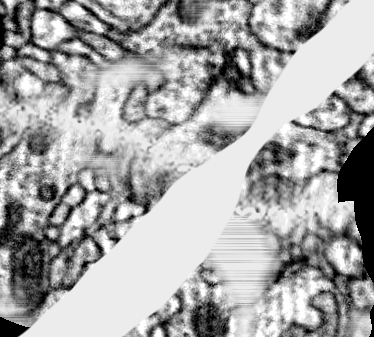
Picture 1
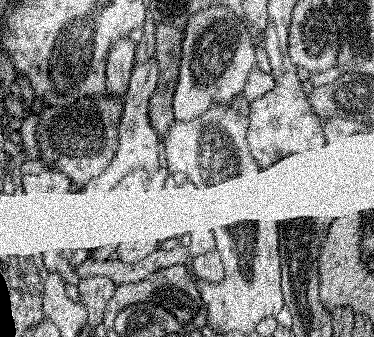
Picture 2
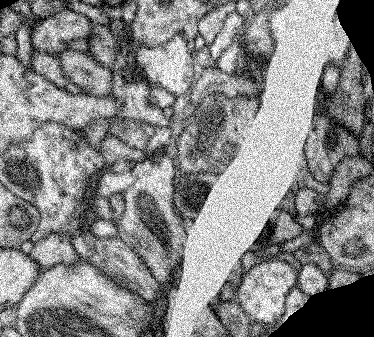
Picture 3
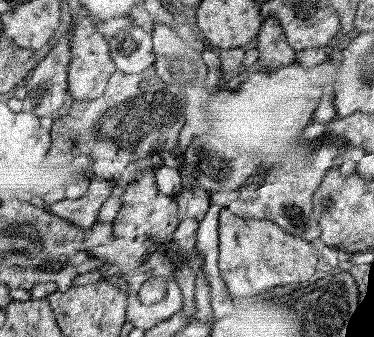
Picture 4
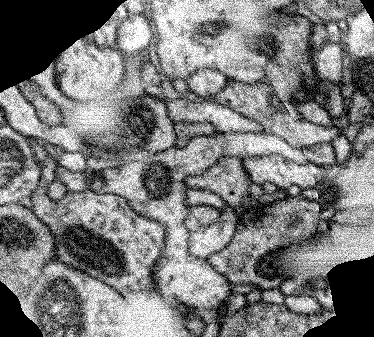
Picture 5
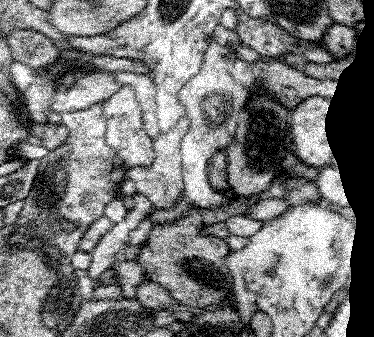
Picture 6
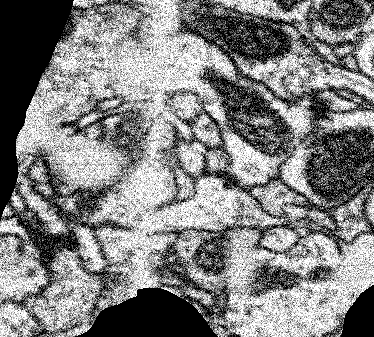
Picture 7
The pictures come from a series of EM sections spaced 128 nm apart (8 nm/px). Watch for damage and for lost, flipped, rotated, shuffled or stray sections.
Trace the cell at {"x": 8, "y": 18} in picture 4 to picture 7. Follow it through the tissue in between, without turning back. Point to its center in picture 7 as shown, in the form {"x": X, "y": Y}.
{"x": 277, "y": 300}

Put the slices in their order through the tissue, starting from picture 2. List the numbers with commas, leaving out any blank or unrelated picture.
2, 7, 5, 6, 1, 3, 4

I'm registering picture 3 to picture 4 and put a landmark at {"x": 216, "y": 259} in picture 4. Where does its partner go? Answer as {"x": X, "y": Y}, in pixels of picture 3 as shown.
{"x": 45, "y": 78}

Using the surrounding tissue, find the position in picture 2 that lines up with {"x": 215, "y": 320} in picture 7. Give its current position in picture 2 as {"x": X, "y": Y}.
{"x": 10, "y": 100}

